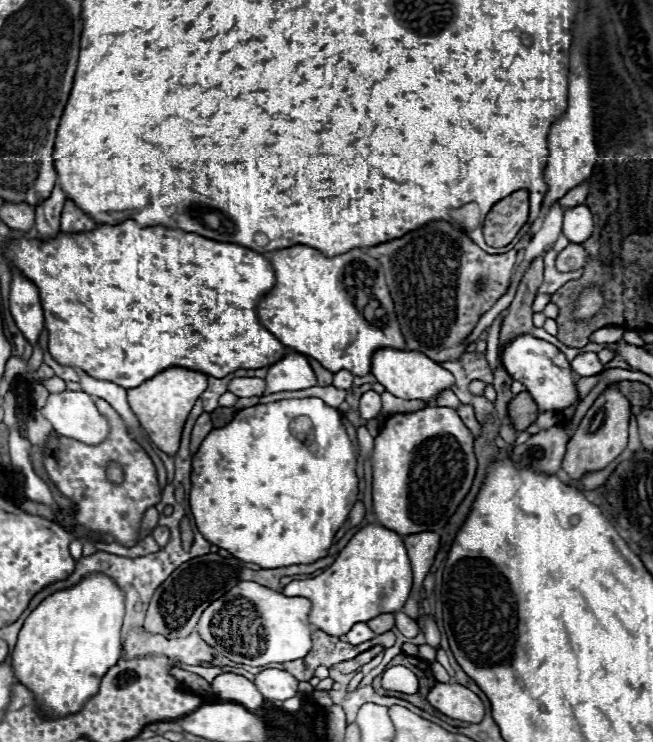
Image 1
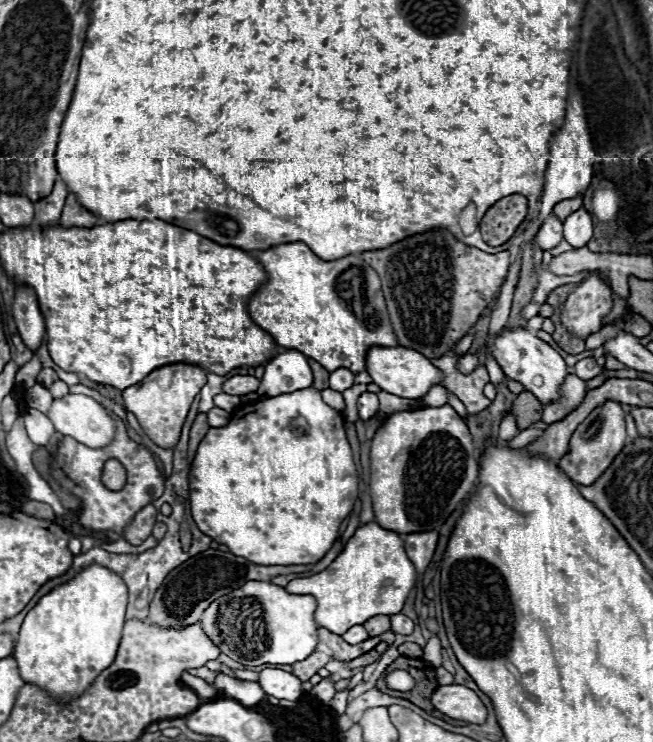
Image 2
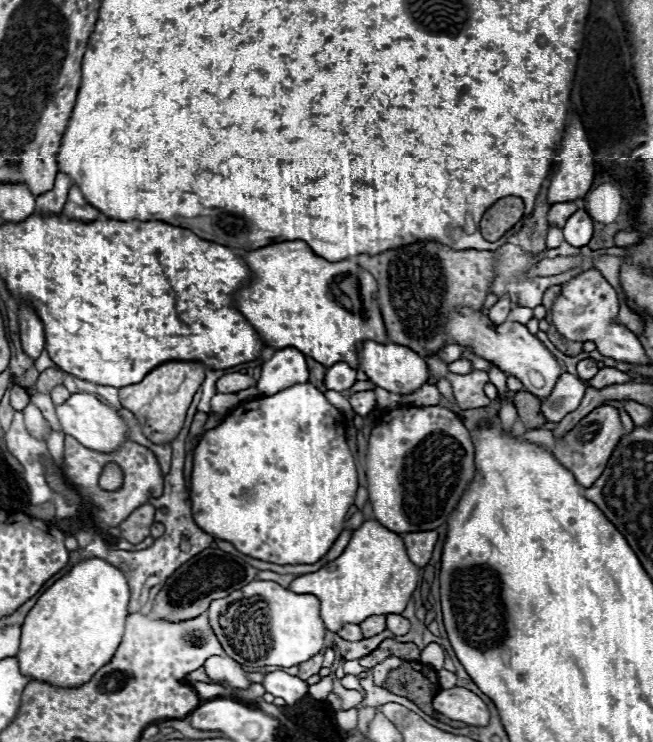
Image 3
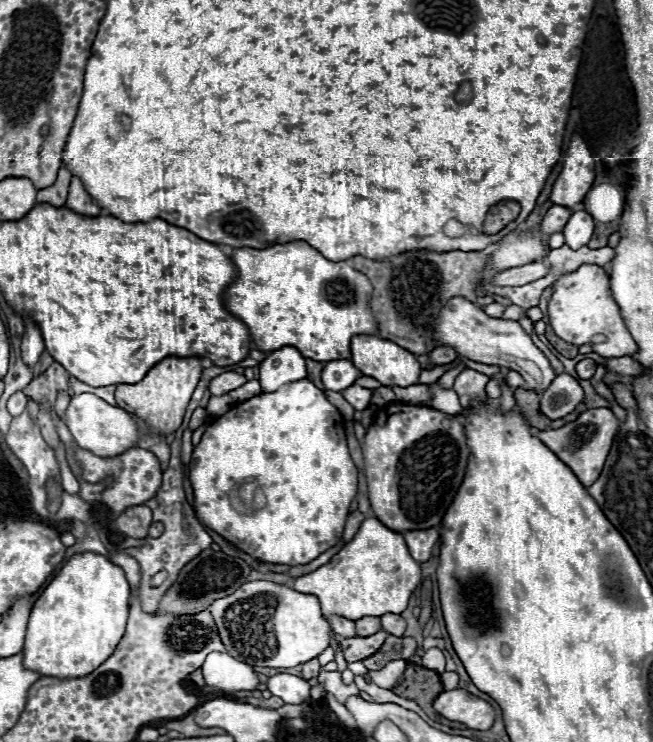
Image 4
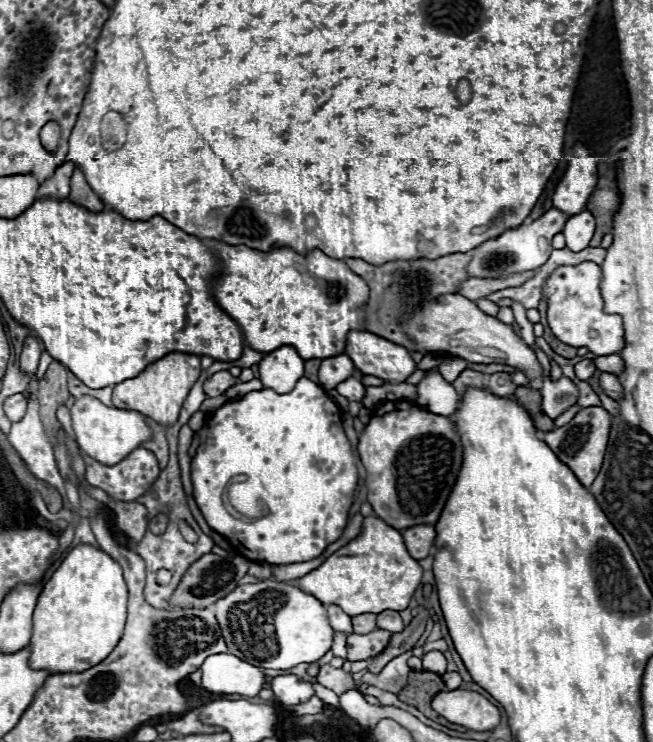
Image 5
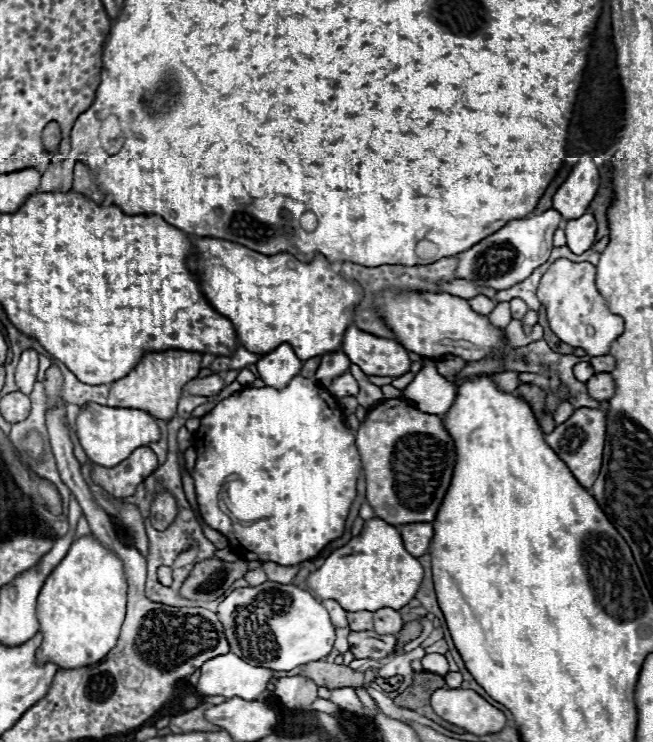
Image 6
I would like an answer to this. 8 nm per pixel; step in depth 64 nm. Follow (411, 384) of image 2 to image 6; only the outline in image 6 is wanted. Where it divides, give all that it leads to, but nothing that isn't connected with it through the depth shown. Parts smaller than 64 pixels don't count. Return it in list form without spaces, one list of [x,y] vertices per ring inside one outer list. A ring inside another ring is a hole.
[[[348,326],[342,352],[368,376],[398,378],[410,370],[408,350],[402,344],[374,334],[364,334],[362,330],[356,330],[356,326]]]

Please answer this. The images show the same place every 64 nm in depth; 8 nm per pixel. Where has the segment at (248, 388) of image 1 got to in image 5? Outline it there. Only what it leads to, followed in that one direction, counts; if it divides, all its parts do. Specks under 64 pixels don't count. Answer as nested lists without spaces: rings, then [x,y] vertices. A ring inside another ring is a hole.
[[[226,370],[224,372],[216,372],[212,374],[204,384],[202,384],[202,390],[206,396],[214,398],[214,396],[220,396],[224,390],[228,390],[232,384],[236,384],[238,378],[232,378]]]

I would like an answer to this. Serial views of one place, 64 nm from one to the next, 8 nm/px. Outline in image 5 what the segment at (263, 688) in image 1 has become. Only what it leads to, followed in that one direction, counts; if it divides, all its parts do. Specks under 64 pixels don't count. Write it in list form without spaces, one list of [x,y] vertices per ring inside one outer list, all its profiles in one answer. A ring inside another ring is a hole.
[[[290,674],[290,676],[276,676],[270,682],[270,688],[274,696],[286,704],[286,706],[298,706],[308,702],[314,696],[314,688],[310,682],[304,682],[302,678]]]

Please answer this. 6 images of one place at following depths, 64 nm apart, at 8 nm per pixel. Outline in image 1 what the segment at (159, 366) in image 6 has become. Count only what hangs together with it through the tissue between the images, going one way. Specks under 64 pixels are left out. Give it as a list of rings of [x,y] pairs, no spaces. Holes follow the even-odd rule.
[[[168,368],[156,374],[154,378],[146,380],[144,384],[128,390],[128,404],[132,412],[138,416],[142,428],[148,432],[150,440],[166,454],[174,456],[180,446],[180,434],[182,426],[194,406],[194,402],[200,398],[200,394],[206,390],[206,374],[188,370],[188,368]]]

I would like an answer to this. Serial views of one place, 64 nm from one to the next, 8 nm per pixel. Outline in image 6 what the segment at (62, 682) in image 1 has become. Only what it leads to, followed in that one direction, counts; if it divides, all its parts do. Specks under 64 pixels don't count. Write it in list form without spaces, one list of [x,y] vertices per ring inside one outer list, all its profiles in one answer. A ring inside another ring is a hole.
[[[94,534],[76,538],[70,544],[68,554],[46,578],[38,594],[38,620],[40,620],[40,632],[44,634],[44,640],[40,644],[36,660],[40,664],[56,662],[58,668],[80,668],[102,660],[118,640],[118,632],[126,614],[126,590],[128,590],[128,582],[124,574],[124,564],[118,558],[118,554],[108,550],[100,540],[96,540]]]

